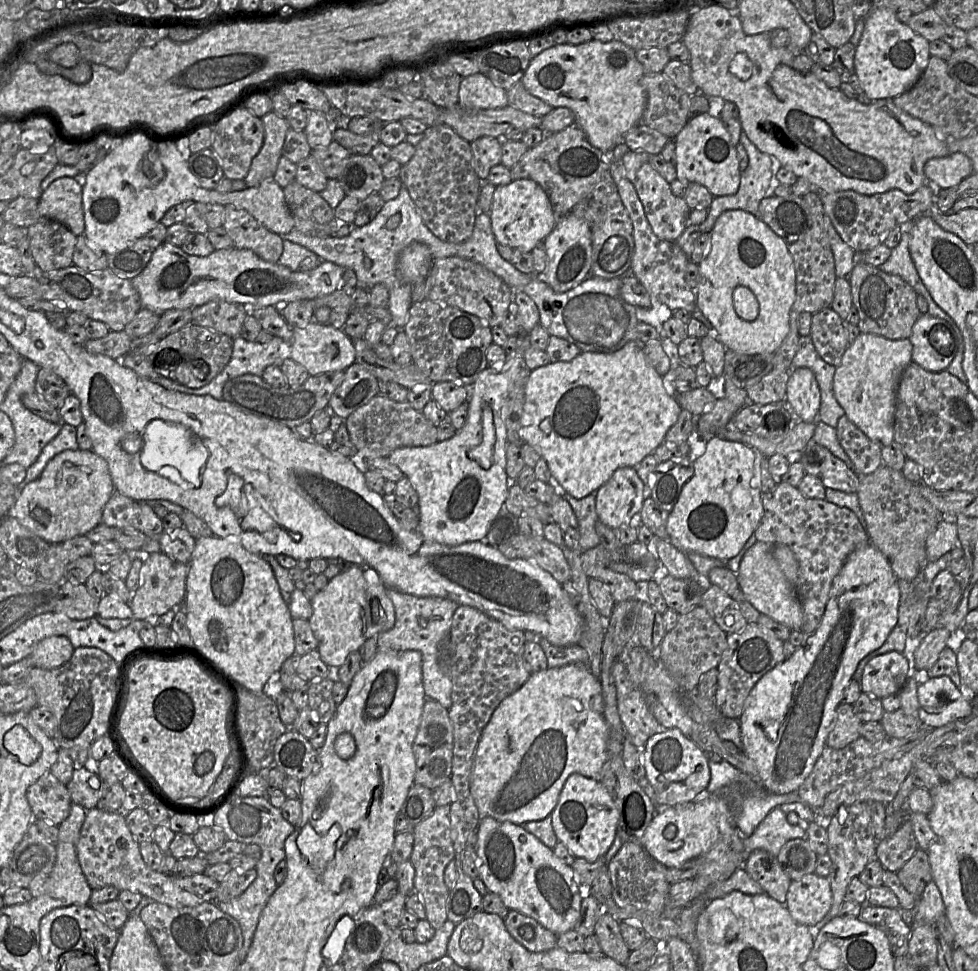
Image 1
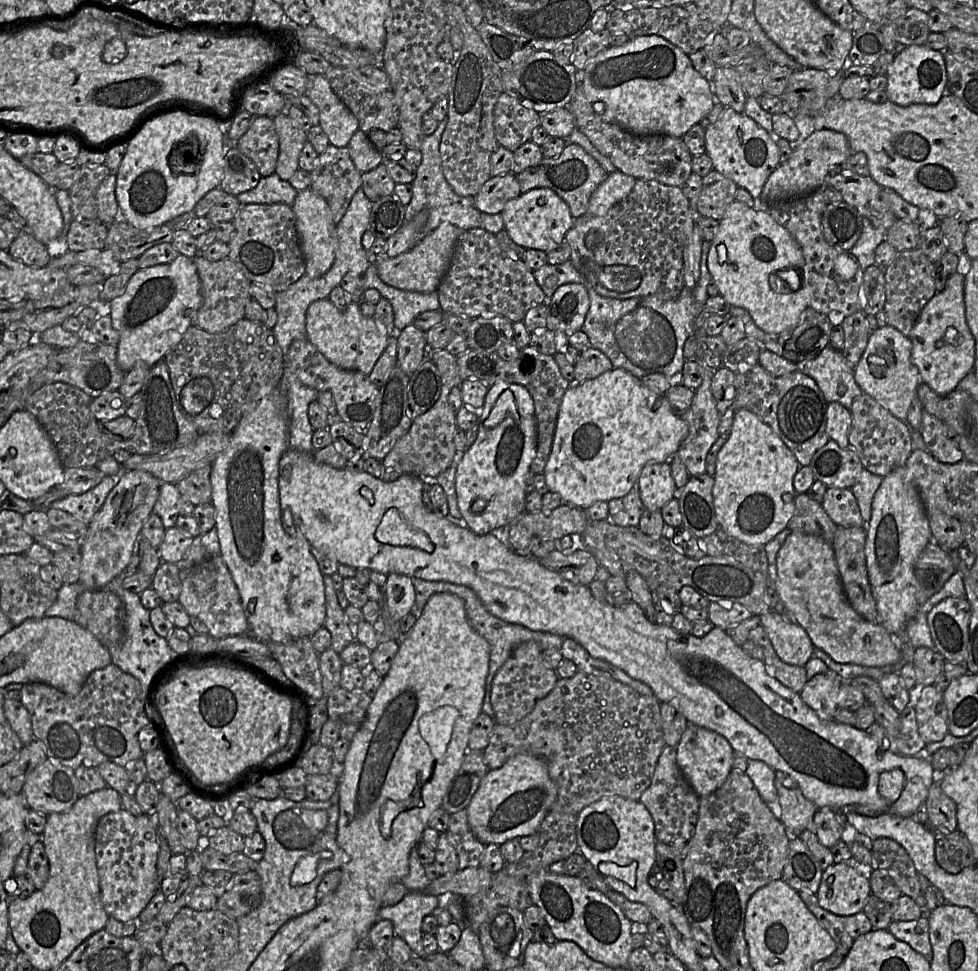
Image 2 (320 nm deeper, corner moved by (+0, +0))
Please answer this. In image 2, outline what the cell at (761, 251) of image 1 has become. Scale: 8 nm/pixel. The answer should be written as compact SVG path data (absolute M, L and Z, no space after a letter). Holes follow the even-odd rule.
M733 201L728 205L724 216L719 220L718 231L711 241L707 258L707 267L715 284L727 303L731 306L746 309L754 323L764 332L780 335L793 328L800 321L803 312L809 307L809 286L804 274L805 258L801 247L793 235L774 220L768 211L758 211L748 205ZM785 269L793 269L799 276L799 286L791 292L780 292L774 286L775 277Z

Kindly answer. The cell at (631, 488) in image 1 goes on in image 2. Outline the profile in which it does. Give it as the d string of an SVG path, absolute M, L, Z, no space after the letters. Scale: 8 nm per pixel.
M669 462L645 465L637 484L646 510L660 510L675 497L676 485Z

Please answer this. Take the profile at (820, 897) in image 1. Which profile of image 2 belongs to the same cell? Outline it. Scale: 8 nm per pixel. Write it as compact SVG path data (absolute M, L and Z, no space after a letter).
M839 862L823 870L816 897L823 909L836 915L850 916L863 911L871 894L868 874Z

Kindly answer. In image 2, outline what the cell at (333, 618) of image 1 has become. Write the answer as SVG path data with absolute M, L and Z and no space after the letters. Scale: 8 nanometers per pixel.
M399 573L387 575L383 587L384 600L382 615L385 611L393 620L403 619L413 608L415 603L415 588L411 577Z

